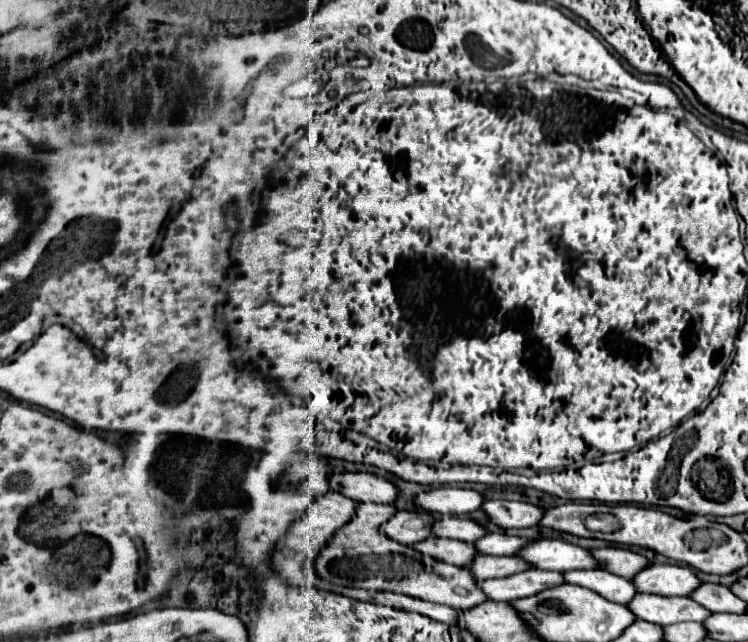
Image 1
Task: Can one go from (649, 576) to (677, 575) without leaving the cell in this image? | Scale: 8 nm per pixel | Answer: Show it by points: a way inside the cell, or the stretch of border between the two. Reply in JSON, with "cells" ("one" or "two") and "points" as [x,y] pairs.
{"cells":"one","points":[[663,573]]}

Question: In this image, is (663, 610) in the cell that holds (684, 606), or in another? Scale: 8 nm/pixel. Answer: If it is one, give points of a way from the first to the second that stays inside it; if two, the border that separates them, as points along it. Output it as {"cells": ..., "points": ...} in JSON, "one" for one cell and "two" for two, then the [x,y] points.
{"cells":"one","points":[[673,608]]}

